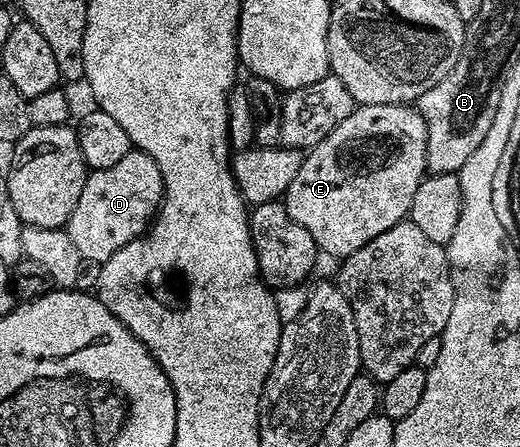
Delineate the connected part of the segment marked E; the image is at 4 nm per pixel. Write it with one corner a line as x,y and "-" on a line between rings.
409,104
358,105
343,124
302,157
299,172
285,189
283,201
291,220
311,232
318,251
344,260
351,252
359,252
367,240
375,240
379,232
387,232
387,228
408,219
415,188
427,177
426,160
427,124
417,109

